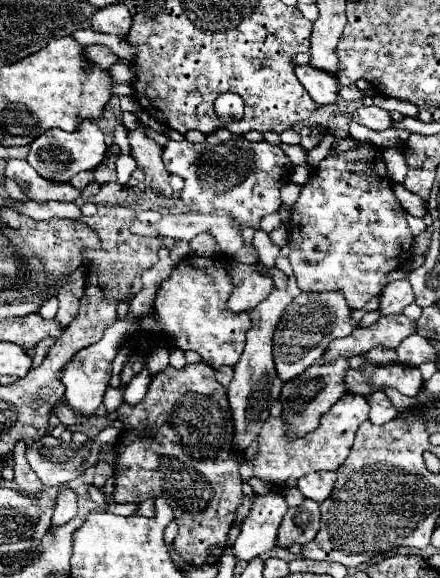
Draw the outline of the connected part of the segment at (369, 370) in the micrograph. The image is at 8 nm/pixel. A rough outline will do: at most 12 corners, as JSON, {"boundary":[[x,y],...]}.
{"boundary":[[364,357],[362,375],[372,391],[398,389],[416,397],[422,375],[400,363],[376,365]]}

